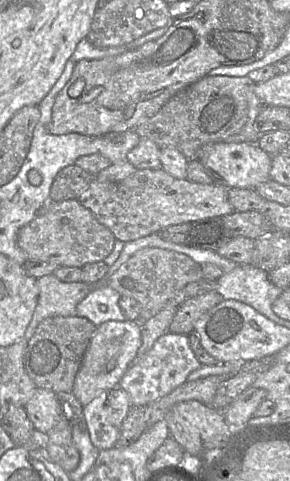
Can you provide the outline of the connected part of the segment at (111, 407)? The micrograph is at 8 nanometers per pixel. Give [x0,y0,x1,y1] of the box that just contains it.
[83,387,131,450]

